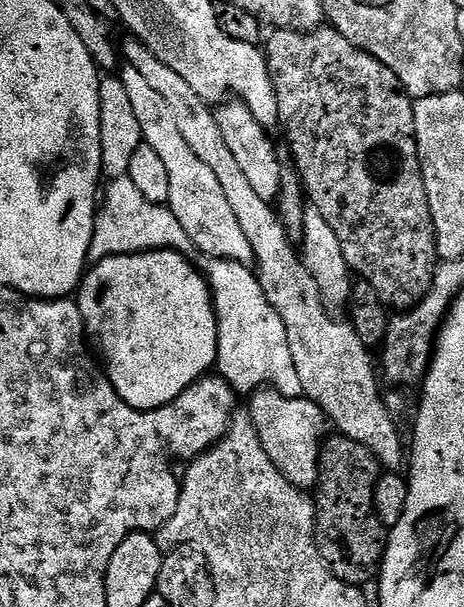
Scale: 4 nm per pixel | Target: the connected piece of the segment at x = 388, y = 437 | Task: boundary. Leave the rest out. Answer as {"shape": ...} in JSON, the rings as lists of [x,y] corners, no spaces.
{"shape":[[[128,39],[129,41],[120,42],[119,53],[123,58],[125,65],[130,65],[135,67],[135,71],[139,71],[139,75],[143,75],[143,80],[148,83],[152,89],[166,103],[168,103],[170,110],[175,118],[175,124],[179,127],[179,132],[183,134],[183,140],[188,143],[191,147],[191,151],[195,151],[195,155],[199,155],[199,159],[203,159],[203,163],[207,163],[207,167],[211,167],[211,171],[215,171],[215,179],[219,179],[219,187],[223,187],[223,195],[227,195],[227,203],[231,203],[231,211],[235,211],[235,219],[239,219],[239,227],[243,227],[243,235],[247,235],[247,243],[251,243],[251,251],[253,252],[253,260],[256,265],[256,275],[257,282],[263,287],[263,291],[267,295],[269,300],[269,305],[275,307],[275,311],[279,315],[279,319],[283,319],[283,323],[287,327],[287,347],[291,347],[291,359],[295,359],[295,371],[299,371],[299,383],[301,384],[301,392],[304,396],[308,397],[310,401],[316,401],[318,407],[325,412],[328,424],[333,425],[338,434],[347,439],[351,439],[355,443],[363,443],[363,447],[367,447],[367,451],[371,451],[371,455],[375,455],[375,459],[381,465],[382,470],[385,471],[397,471],[406,464],[407,461],[407,445],[401,442],[401,433],[397,430],[397,425],[395,422],[394,414],[389,412],[389,409],[385,405],[385,399],[383,396],[383,389],[377,386],[377,377],[373,374],[373,365],[375,369],[375,357],[374,354],[359,341],[359,337],[355,330],[351,326],[348,320],[343,319],[343,321],[332,321],[329,318],[329,313],[331,313],[330,306],[325,304],[325,300],[321,297],[321,292],[319,287],[315,283],[315,279],[311,279],[311,275],[307,271],[305,264],[301,262],[298,250],[294,247],[294,244],[289,240],[288,234],[285,231],[285,225],[282,224],[278,210],[274,208],[270,202],[259,199],[259,195],[255,195],[255,190],[250,186],[249,181],[243,176],[243,170],[239,168],[238,161],[235,160],[235,155],[231,155],[230,149],[227,148],[227,142],[223,140],[223,135],[219,132],[219,123],[217,122],[217,114],[211,108],[210,102],[199,99],[199,95],[195,95],[195,91],[191,91],[191,86],[187,84],[187,79],[182,79],[176,71],[171,71],[171,67],[167,67],[167,63],[163,63],[153,54],[153,52],[148,49],[142,41],[136,39]]]}

